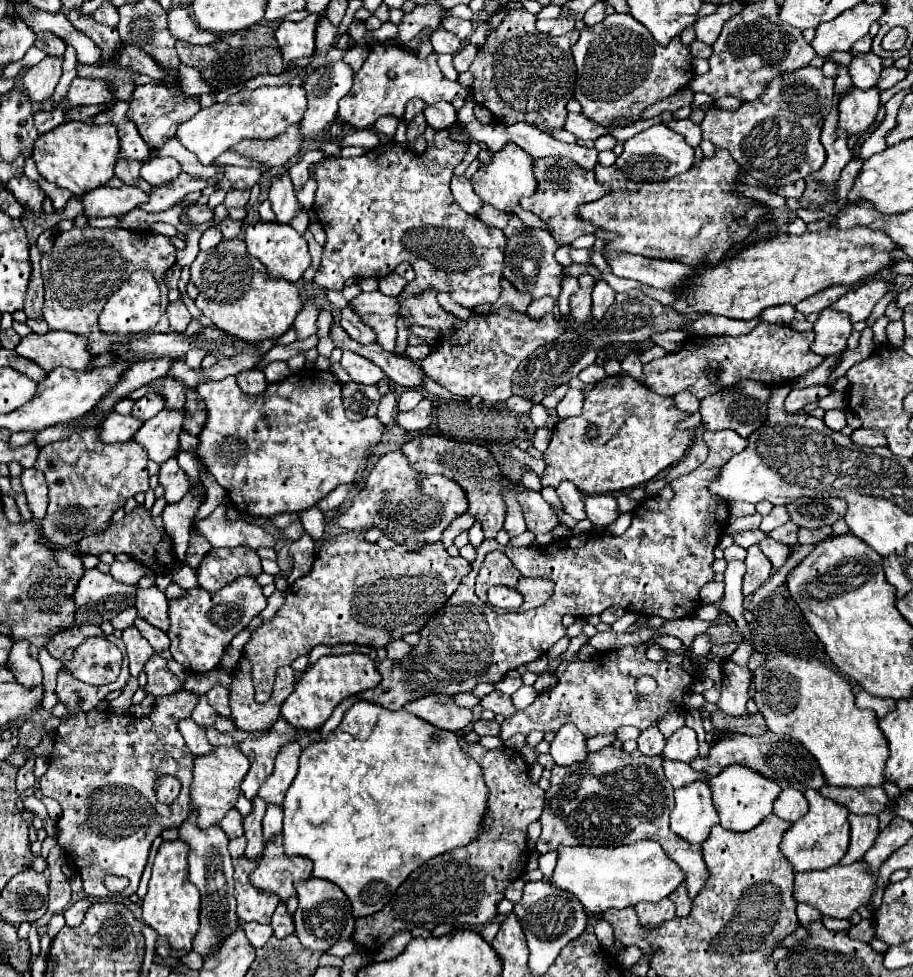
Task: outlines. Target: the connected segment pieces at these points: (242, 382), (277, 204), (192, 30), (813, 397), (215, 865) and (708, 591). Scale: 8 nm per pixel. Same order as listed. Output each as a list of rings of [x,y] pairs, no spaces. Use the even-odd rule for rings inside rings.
[[[259,369],[241,371],[241,373],[237,375],[237,383],[239,383],[241,391],[243,391],[243,393],[247,393],[247,395],[263,393],[263,391],[265,391],[265,387],[267,387],[265,375],[263,375],[263,371],[259,371]]]
[[[287,169],[283,171],[283,177],[279,181],[273,181],[269,191],[269,201],[275,213],[275,221],[279,223],[291,223],[299,211],[309,211],[307,207],[301,207],[301,203],[297,201]]]
[[[185,7],[179,9],[171,9],[169,11],[169,29],[177,39],[185,39],[193,45],[209,45],[219,41],[219,37],[211,31],[201,29],[189,15],[189,11]]]
[[[811,385],[805,389],[793,389],[785,399],[785,411],[787,413],[799,413],[807,403],[819,401],[829,395],[829,389],[825,385]]]
[[[197,811],[179,827],[179,839],[189,845],[189,881],[201,891],[201,927],[193,941],[193,947],[199,955],[213,951],[229,933],[239,927],[239,919],[235,913],[235,897],[233,897],[233,865],[231,855],[227,851],[227,835],[223,831],[203,831],[197,827]]]
[[[707,583],[703,589],[701,589],[701,601],[703,603],[717,603],[723,599],[723,583]]]

